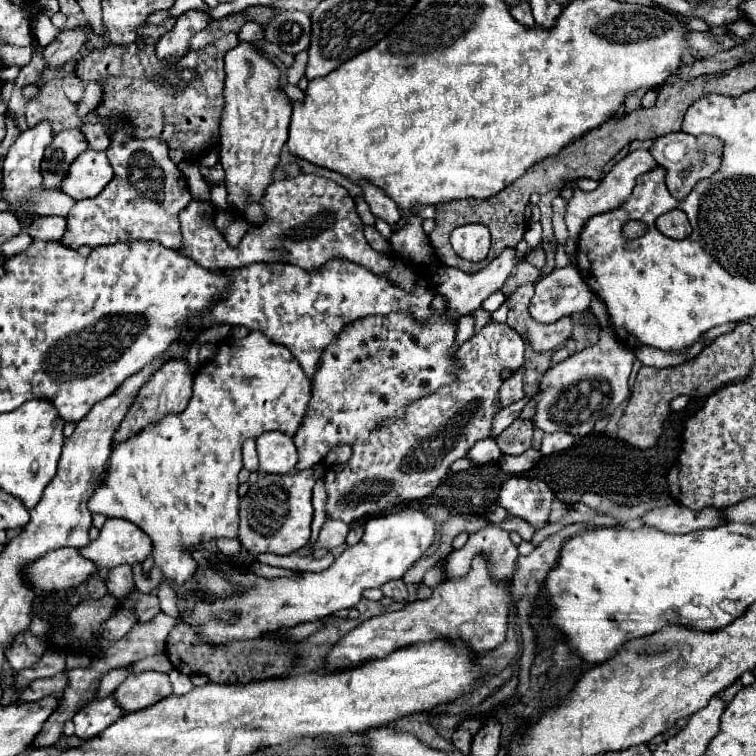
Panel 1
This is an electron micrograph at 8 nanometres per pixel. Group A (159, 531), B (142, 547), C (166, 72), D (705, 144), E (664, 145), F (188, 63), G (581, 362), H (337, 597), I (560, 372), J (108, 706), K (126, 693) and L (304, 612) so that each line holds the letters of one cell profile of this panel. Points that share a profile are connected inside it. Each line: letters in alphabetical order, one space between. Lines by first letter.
A
B
C F
D E
G I
H L
J
K

